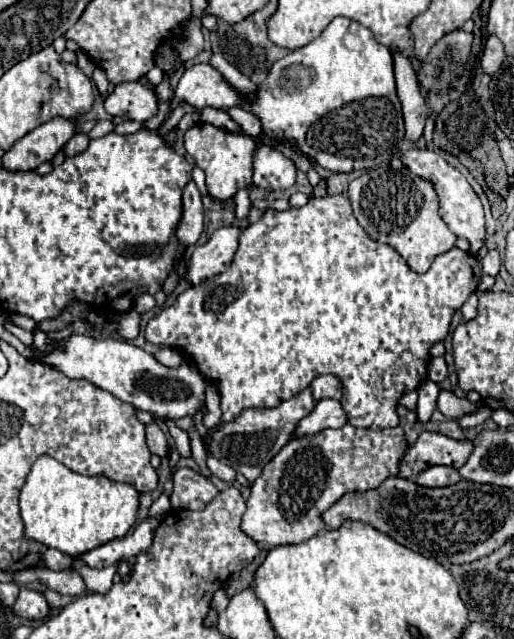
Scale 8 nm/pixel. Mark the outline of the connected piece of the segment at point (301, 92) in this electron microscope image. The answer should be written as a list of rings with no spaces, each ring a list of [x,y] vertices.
[[[335,17],[317,39],[313,39],[309,45],[295,49],[283,59],[279,59],[269,71],[263,87],[259,87],[253,103],[245,103],[243,97],[239,97],[225,83],[219,71],[215,71],[207,63],[185,67],[175,87],[175,97],[173,97],[175,105],[181,101],[187,101],[195,109],[241,107],[245,111],[251,111],[253,115],[261,119],[263,133],[269,139],[295,141],[301,153],[307,155],[313,163],[329,171],[337,171],[337,173],[349,173],[355,169],[371,169],[379,165],[385,157],[391,159],[391,155],[399,149],[397,145],[401,145],[401,141],[405,139],[401,103],[395,93],[393,53],[389,51],[389,47],[377,43],[373,33],[367,27],[347,17]]]

